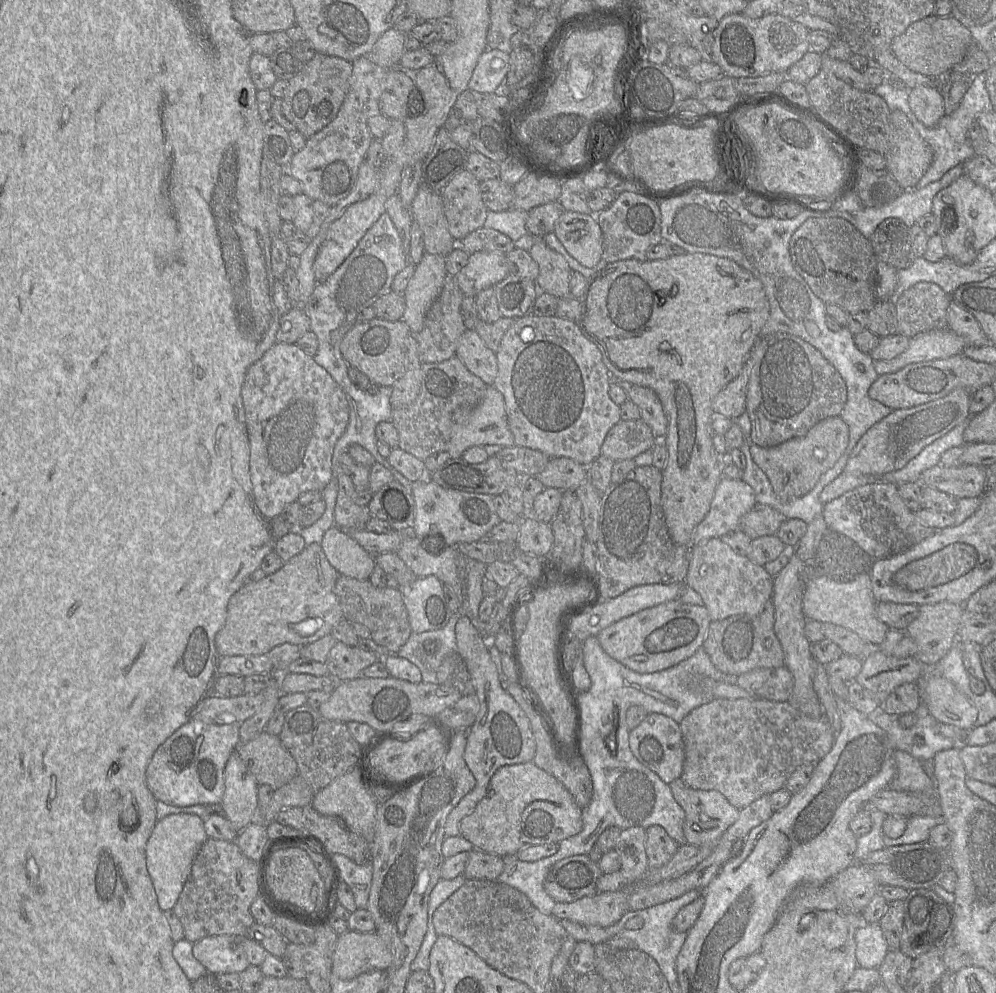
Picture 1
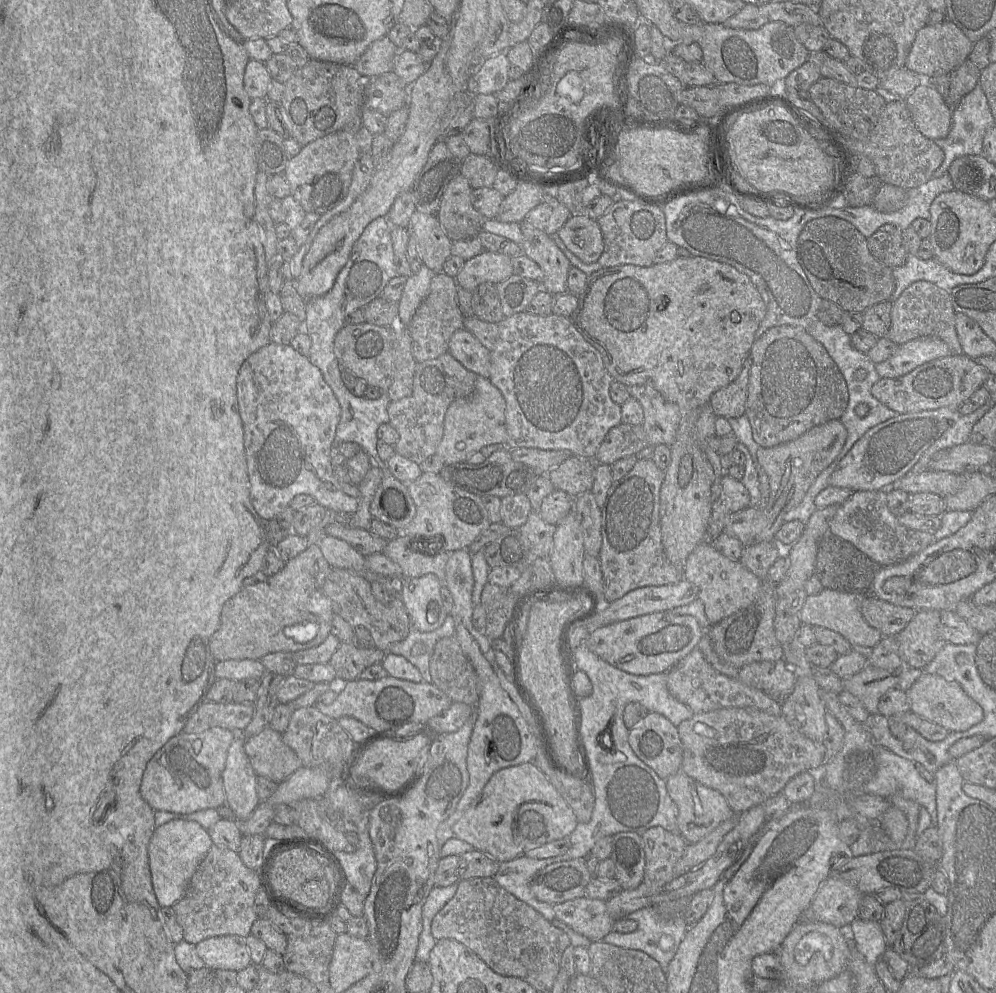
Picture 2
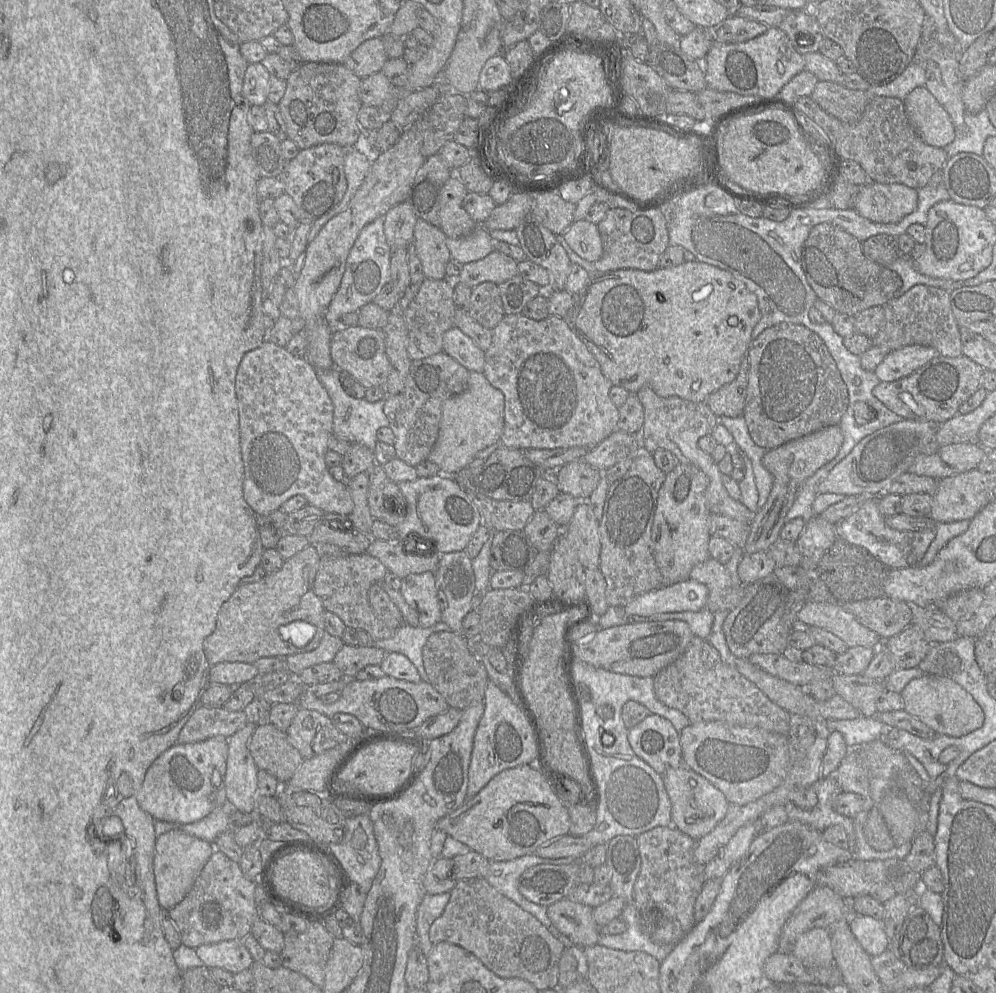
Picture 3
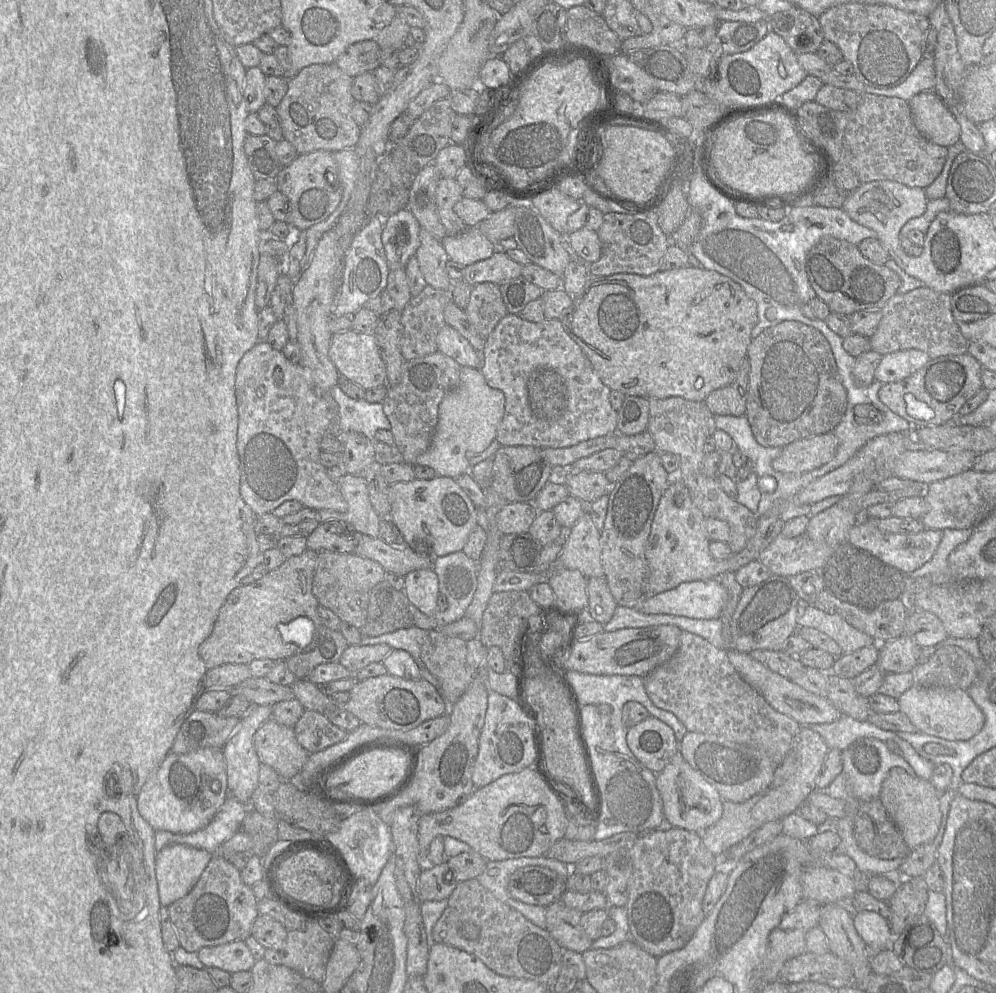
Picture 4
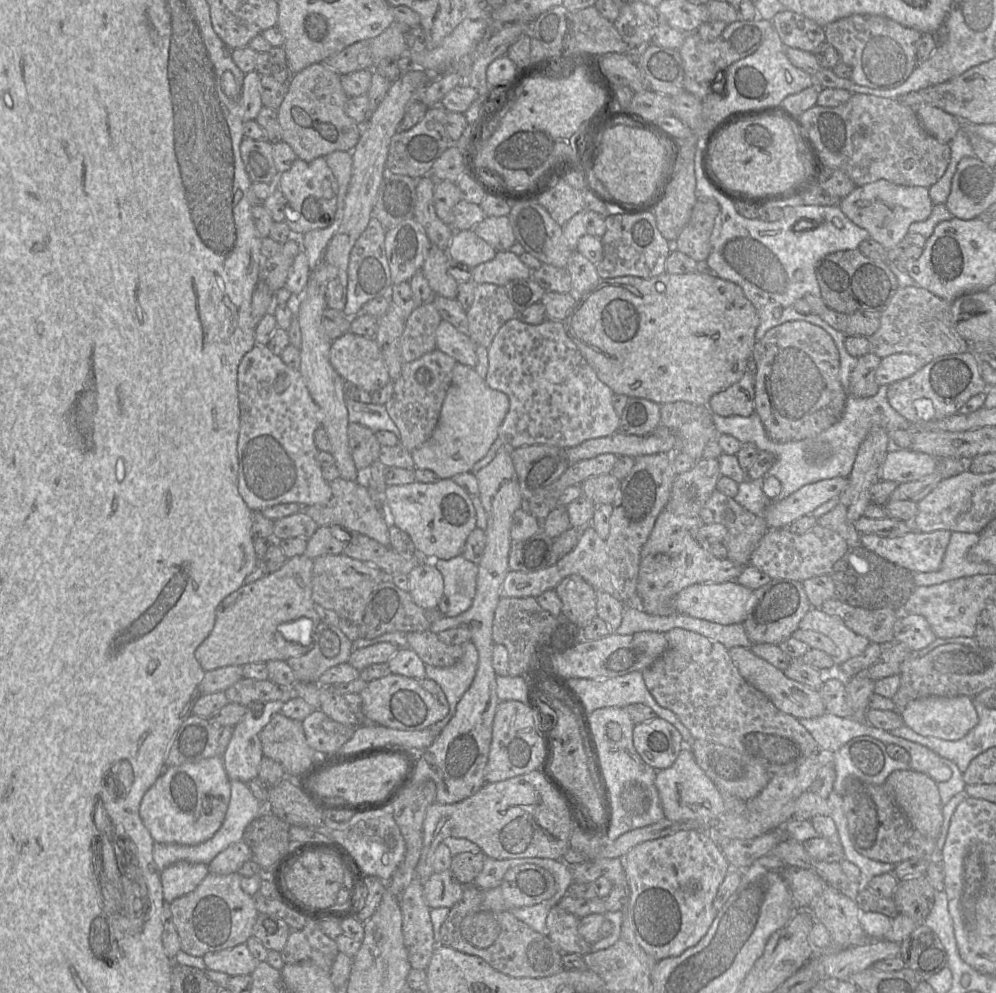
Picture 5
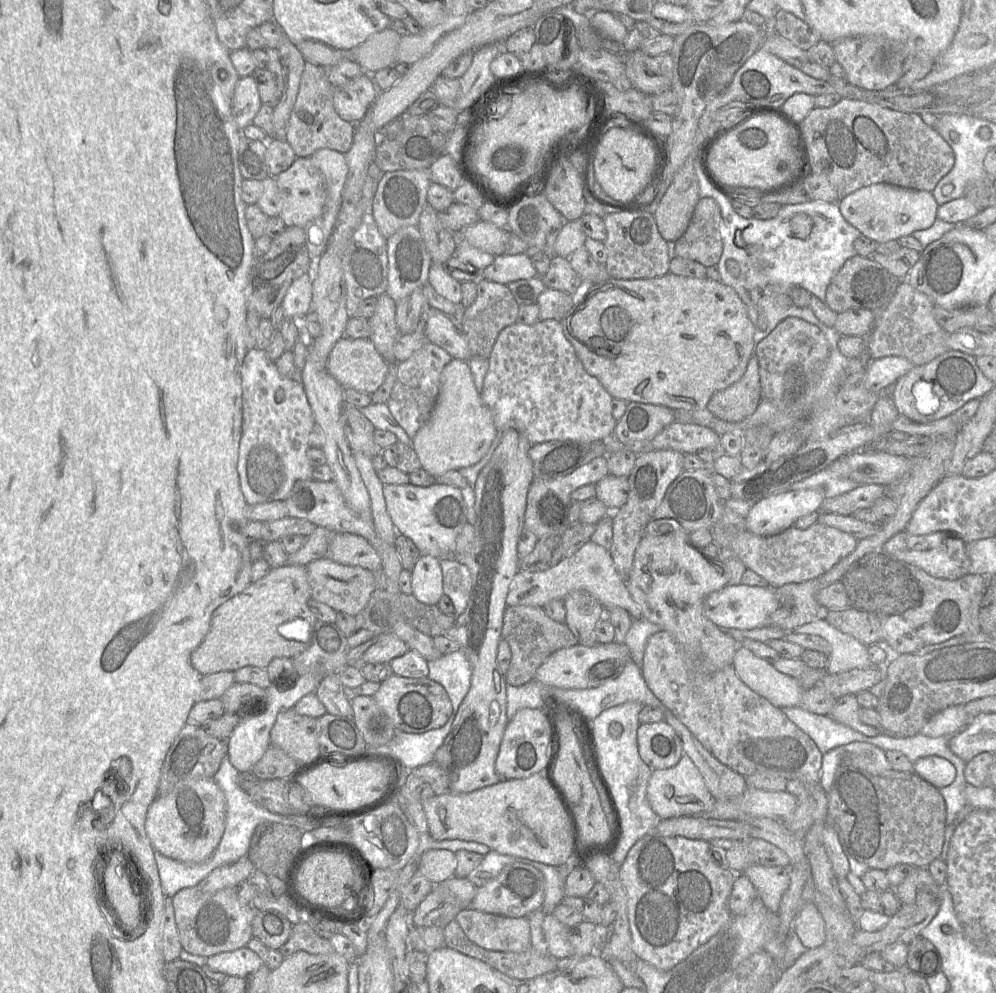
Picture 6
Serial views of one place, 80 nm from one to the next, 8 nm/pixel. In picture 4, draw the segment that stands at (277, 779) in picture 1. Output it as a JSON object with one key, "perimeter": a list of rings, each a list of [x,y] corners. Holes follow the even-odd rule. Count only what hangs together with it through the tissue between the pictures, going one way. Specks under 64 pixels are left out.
{"perimeter":[[[273,719],[258,728],[253,745],[260,763],[273,768],[283,781],[296,781],[309,757],[298,743],[293,728]]]}

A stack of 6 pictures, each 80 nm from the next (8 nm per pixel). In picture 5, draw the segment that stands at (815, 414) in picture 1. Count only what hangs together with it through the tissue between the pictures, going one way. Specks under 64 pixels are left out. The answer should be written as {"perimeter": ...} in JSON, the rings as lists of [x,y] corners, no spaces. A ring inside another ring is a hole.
{"perimeter":[[[789,321],[774,327],[767,331],[761,340],[756,341],[753,347],[751,361],[755,365],[754,413],[760,417],[767,435],[773,441],[784,443],[789,441],[813,440],[820,433],[840,420],[846,408],[847,393],[844,390],[844,386],[842,385],[842,388],[838,380],[839,354],[832,338],[821,328],[805,321]]]}

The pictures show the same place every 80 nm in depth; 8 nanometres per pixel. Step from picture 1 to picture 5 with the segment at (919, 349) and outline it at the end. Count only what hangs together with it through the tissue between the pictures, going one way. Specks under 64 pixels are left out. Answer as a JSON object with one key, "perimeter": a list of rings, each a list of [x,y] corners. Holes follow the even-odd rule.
{"perimeter":[[[895,353],[881,359],[875,373],[878,386],[890,385],[915,374],[924,367],[925,361],[908,353]]]}

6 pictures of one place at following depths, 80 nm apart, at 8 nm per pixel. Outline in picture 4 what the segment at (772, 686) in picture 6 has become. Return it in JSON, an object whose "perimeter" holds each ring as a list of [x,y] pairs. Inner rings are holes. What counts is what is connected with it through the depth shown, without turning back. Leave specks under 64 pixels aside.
{"perimeter":[[[730,649],[728,651],[728,659],[744,681],[751,685],[771,707],[793,718],[800,725],[830,723],[842,716],[841,712],[828,698],[806,691],[790,679],[773,672],[763,663],[753,659],[749,653]]]}

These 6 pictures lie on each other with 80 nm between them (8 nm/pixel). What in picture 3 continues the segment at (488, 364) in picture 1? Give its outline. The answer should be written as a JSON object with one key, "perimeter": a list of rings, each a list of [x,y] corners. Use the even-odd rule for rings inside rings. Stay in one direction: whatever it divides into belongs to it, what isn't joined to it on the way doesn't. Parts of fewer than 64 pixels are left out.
{"perimeter":[[[452,327],[443,335],[443,352],[454,358],[469,371],[484,372],[485,351],[458,327]]]}

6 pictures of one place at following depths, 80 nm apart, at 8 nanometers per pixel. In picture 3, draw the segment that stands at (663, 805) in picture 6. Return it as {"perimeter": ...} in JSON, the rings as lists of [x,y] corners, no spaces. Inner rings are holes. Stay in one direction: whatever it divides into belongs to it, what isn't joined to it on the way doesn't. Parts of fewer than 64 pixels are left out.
{"perimeter":[[[684,763],[667,769],[662,777],[671,802],[672,826],[694,840],[708,834],[725,817],[729,803],[724,794]]]}

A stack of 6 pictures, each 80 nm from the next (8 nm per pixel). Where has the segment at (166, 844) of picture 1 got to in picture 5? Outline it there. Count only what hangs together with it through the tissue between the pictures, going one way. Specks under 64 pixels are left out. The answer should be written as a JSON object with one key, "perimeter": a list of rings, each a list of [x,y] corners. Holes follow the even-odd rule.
{"perimeter":[[[178,861],[160,872],[163,899],[171,903],[174,899],[193,891],[209,873],[208,865]]]}

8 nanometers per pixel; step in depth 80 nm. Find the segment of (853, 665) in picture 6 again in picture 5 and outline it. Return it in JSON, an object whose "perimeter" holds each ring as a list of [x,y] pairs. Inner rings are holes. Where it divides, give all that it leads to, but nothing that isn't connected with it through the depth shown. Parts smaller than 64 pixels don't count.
{"perimeter":[[[811,608],[799,623],[799,629],[813,630],[830,638],[837,647],[835,666],[856,657],[870,641],[849,629],[837,616],[830,616],[818,608]]]}

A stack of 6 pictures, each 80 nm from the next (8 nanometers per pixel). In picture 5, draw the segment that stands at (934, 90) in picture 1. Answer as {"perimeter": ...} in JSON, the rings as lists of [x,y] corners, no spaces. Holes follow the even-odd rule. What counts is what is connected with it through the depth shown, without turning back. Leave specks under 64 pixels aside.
{"perimeter":[[[928,104],[912,108],[915,109],[923,128],[941,143],[948,144],[961,128],[958,117],[940,108]]]}

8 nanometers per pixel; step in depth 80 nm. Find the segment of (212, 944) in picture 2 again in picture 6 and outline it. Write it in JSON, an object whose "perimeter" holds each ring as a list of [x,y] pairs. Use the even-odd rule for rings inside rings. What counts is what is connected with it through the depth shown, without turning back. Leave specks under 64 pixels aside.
{"perimeter":[[[247,946],[210,956],[206,963],[213,971],[240,977],[252,975],[263,964],[259,956]]]}

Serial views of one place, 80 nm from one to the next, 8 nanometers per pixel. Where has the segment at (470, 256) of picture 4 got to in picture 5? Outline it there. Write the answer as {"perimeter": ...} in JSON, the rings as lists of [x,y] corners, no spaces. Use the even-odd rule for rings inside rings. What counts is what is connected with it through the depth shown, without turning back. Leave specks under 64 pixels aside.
{"perimeter":[[[471,229],[454,232],[447,254],[449,259],[476,267],[494,259],[497,251]]]}

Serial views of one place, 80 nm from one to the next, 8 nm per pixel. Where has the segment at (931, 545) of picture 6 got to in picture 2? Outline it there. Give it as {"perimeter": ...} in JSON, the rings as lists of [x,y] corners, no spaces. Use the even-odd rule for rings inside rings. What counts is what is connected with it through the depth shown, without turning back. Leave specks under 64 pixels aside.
{"perimeter":[[[887,490],[853,492],[838,506],[829,532],[853,543],[882,567],[905,561],[933,542],[932,532],[912,530],[900,524],[887,506]]]}

